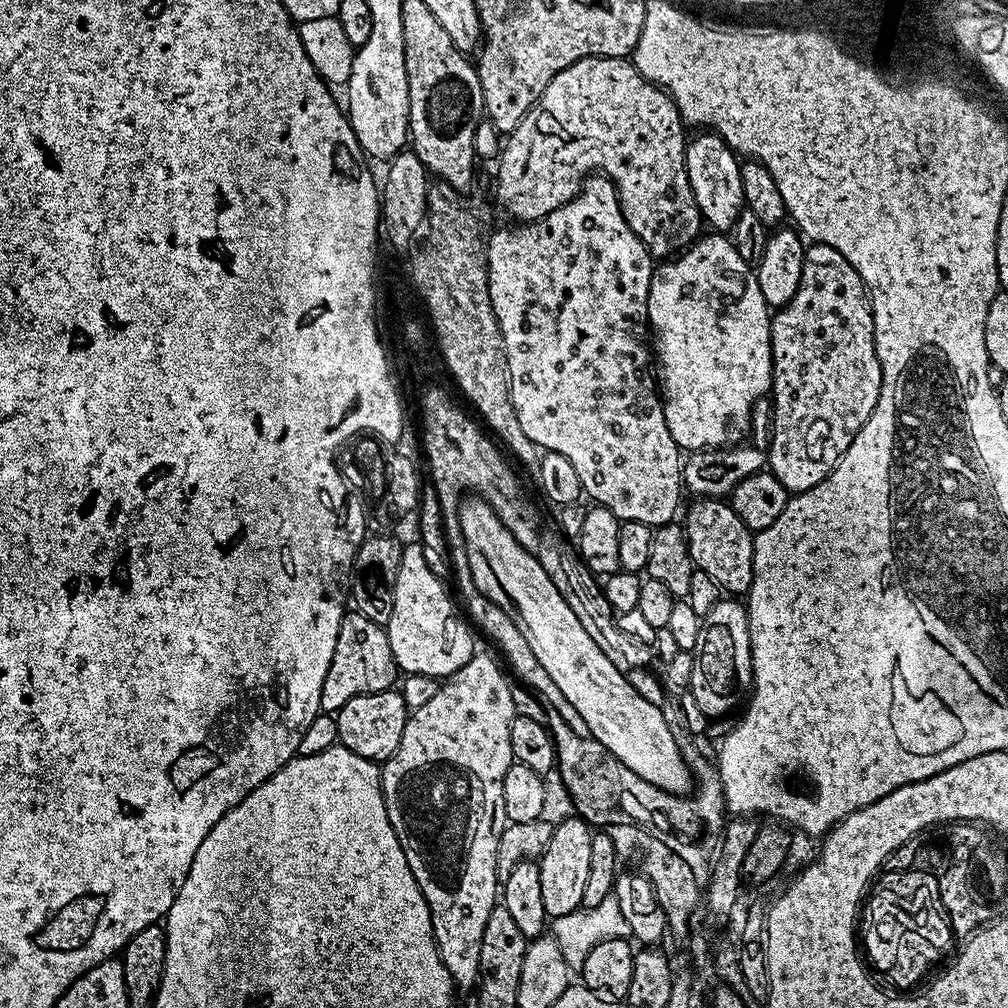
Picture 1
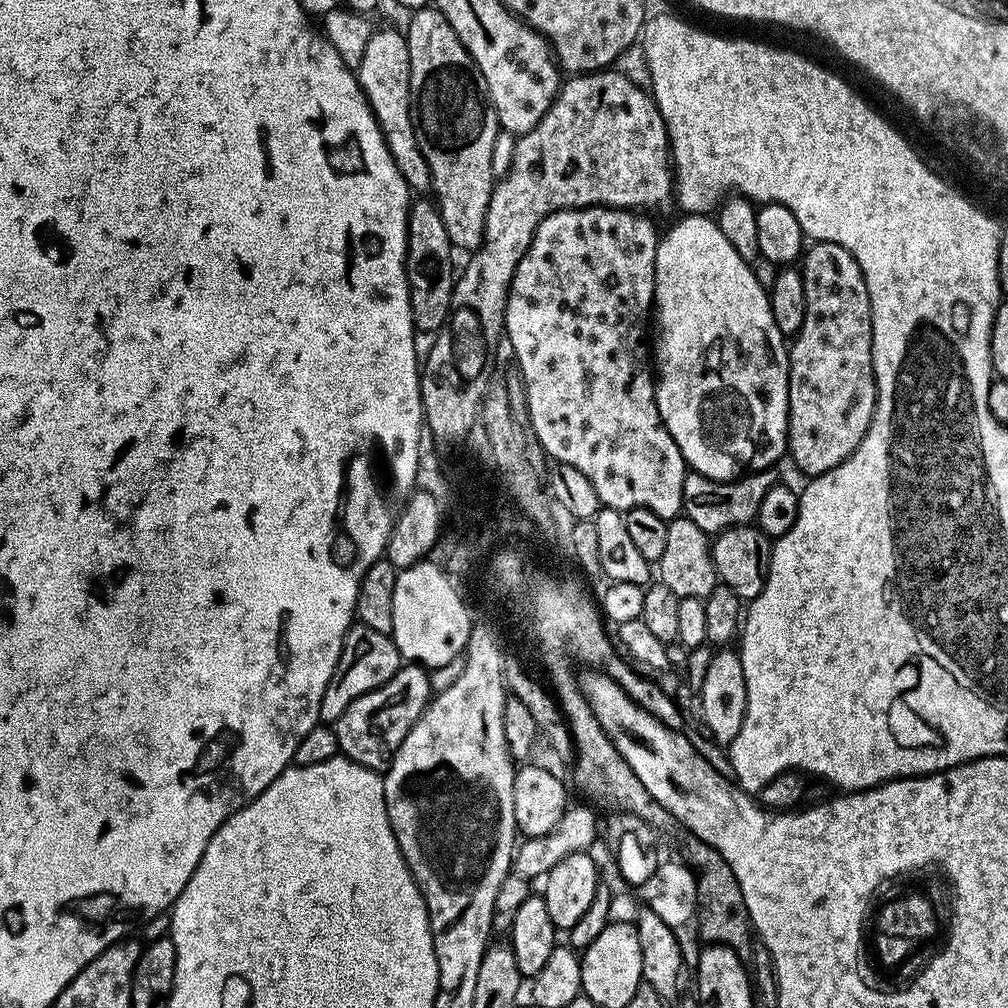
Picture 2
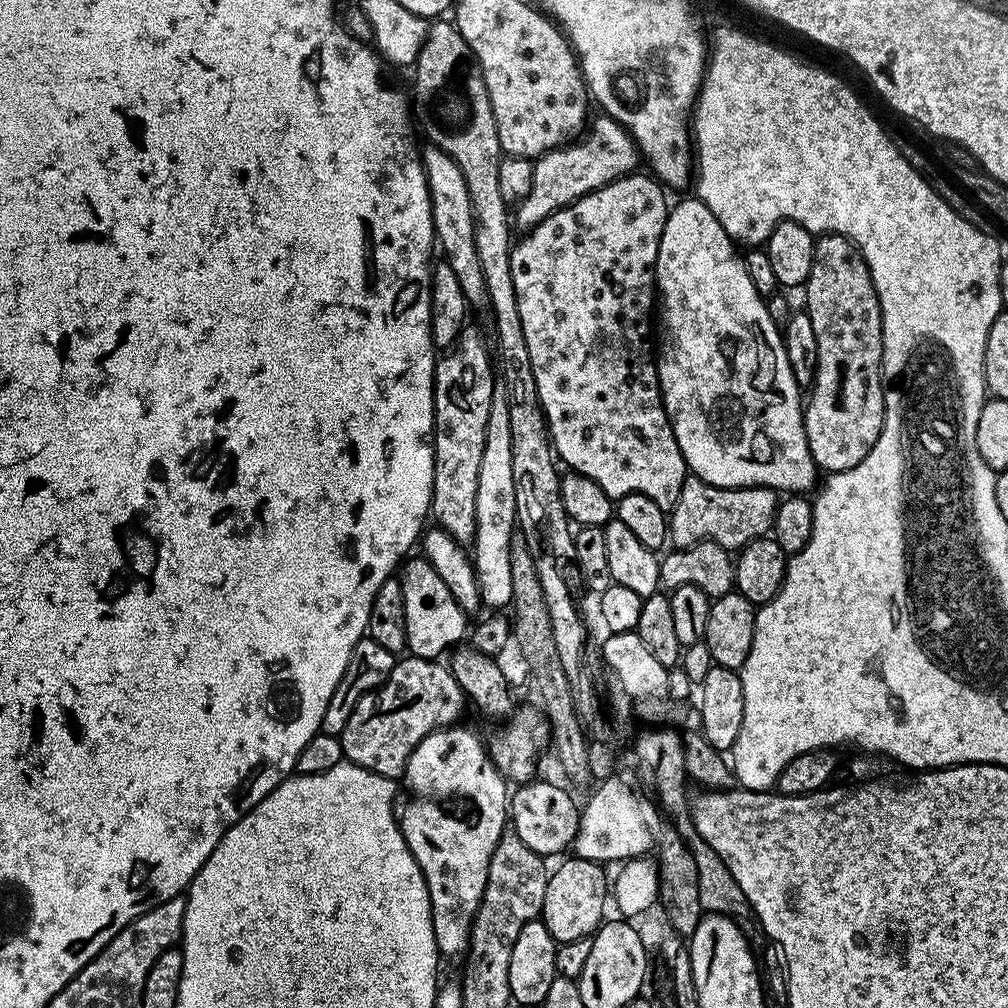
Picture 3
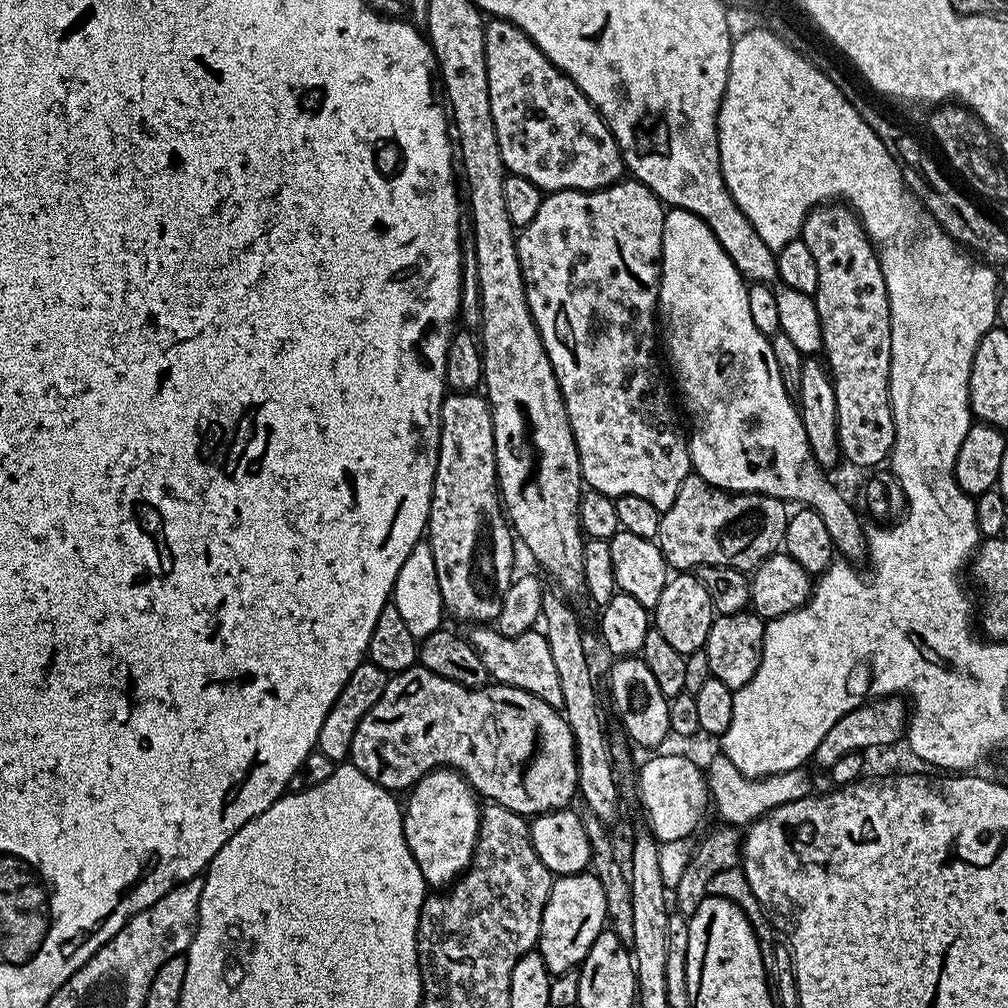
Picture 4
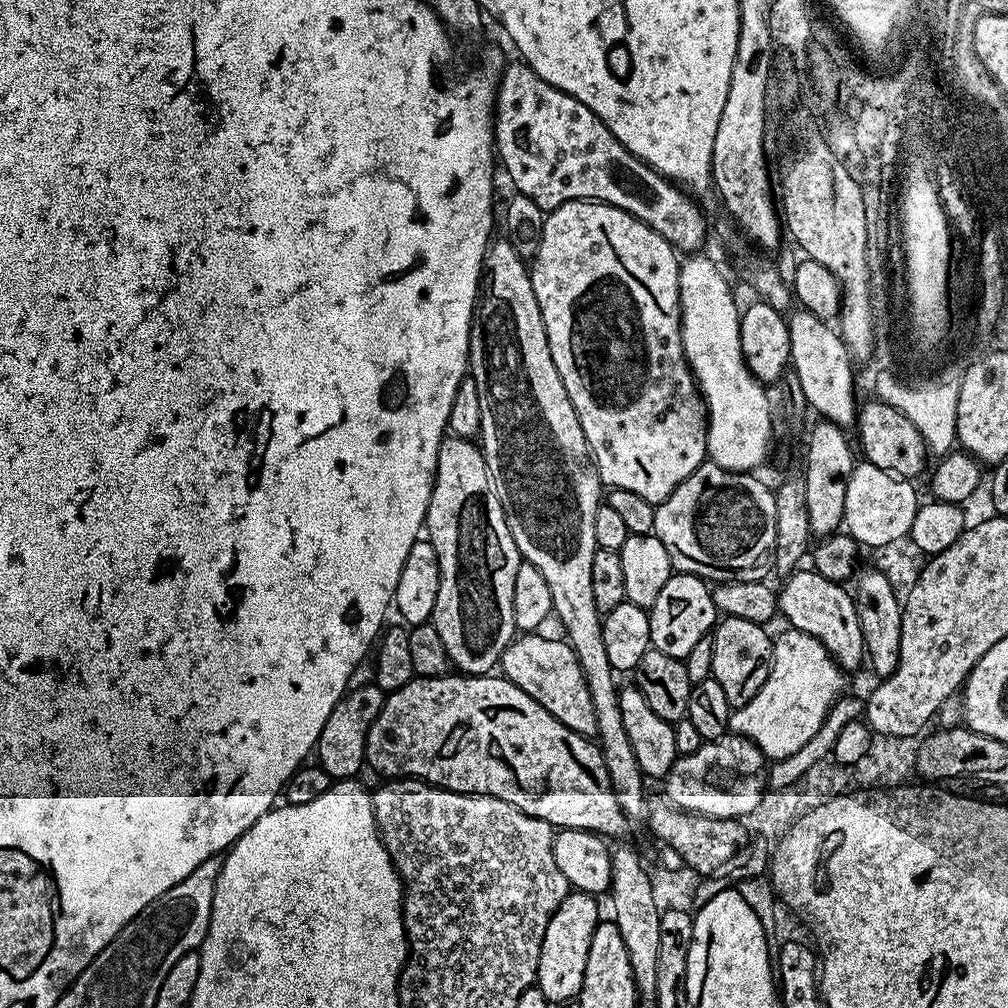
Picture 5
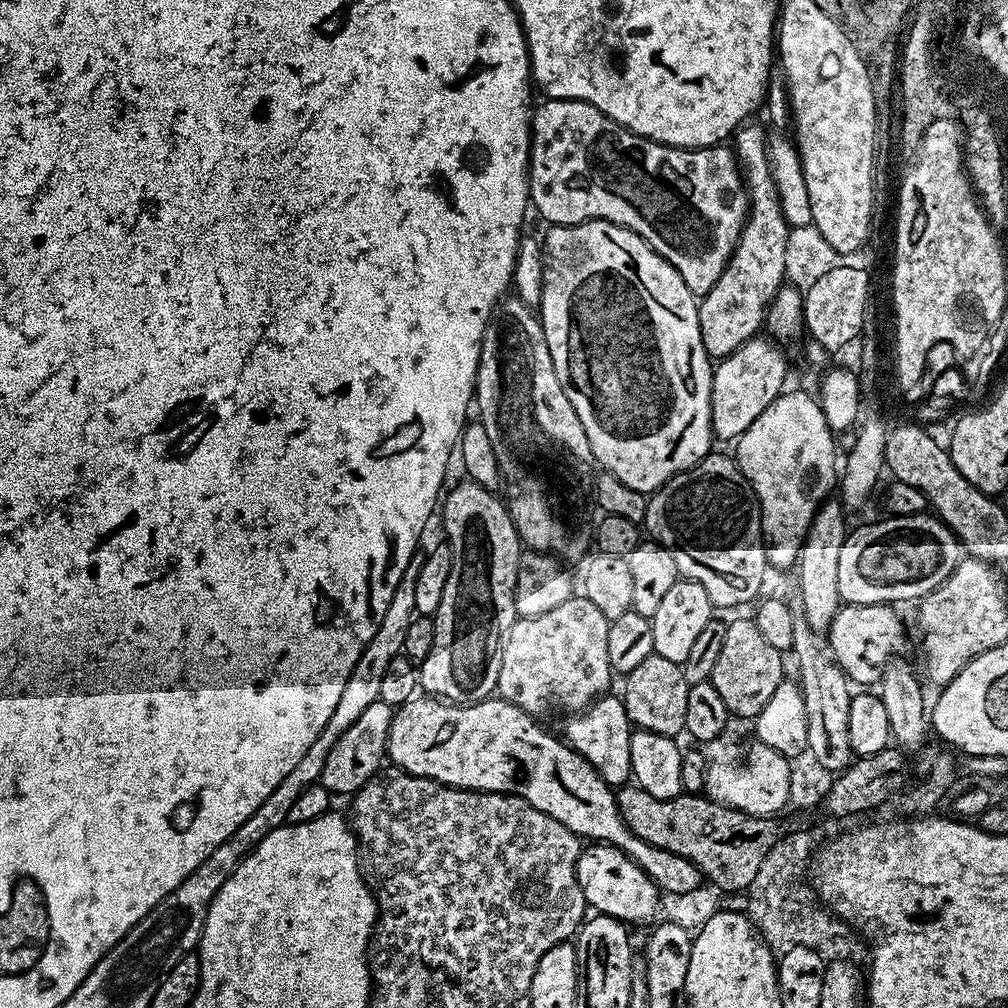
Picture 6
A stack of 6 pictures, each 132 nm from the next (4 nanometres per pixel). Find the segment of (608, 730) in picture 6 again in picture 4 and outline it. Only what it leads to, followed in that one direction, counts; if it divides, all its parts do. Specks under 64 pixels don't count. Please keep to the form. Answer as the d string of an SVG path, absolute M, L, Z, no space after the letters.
M476 626L470 632L472 645L482 658L489 677L497 684L508 684L518 690L526 690L534 694L551 708L563 709L562 682L558 682L558 669L554 666L554 658L550 658L548 637L543 631L533 630L517 636L502 636L495 627Z

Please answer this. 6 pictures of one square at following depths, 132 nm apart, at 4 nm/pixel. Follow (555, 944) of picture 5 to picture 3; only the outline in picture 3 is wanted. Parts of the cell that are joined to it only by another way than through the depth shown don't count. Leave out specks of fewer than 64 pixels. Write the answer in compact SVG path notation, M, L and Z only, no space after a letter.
M579 858L571 859L556 873L553 871L549 875L544 899L542 919L552 937L556 939L557 945L591 937L602 923L603 896L610 892L604 869L599 863Z

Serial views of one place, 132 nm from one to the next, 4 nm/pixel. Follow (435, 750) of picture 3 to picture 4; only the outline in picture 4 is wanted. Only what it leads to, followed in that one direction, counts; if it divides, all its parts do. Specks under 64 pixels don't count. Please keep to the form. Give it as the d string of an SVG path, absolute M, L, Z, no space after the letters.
M434 768L425 774L418 783L412 785L407 793L408 804L403 805L404 837L410 846L410 854L414 854L414 862L418 862L418 870L422 870L425 885L436 890L444 890L464 875L476 852L476 844L480 840L480 817L482 804L477 793L473 792L466 777L454 768Z

